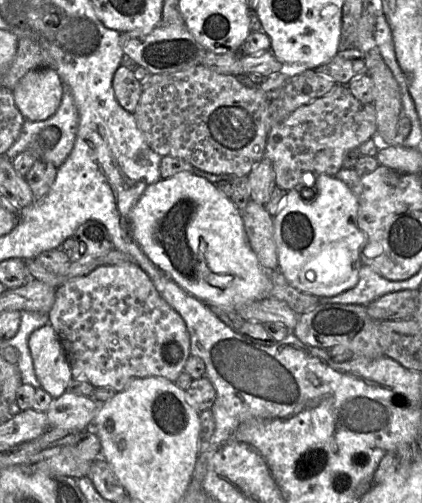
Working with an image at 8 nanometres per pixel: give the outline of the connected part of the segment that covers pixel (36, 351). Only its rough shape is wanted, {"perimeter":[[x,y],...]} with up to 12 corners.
{"perimeter":[[51,324],[29,348],[40,387],[54,399],[67,391],[71,366]]}

